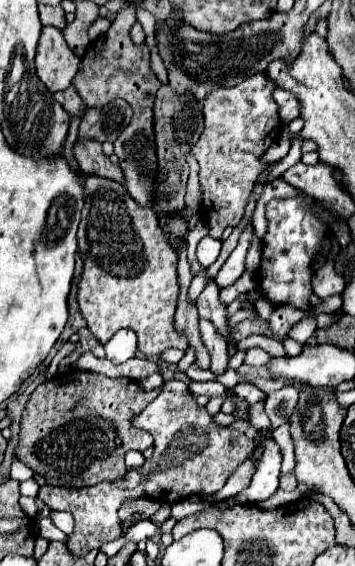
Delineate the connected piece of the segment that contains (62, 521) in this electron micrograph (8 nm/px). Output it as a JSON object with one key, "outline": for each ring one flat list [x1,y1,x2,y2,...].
{"outline":[[52,513,50,515,50,521,60,529,60,531,64,531,66,535,68,533,72,533,72,529,74,529,74,517,70,515,70,513]]}

